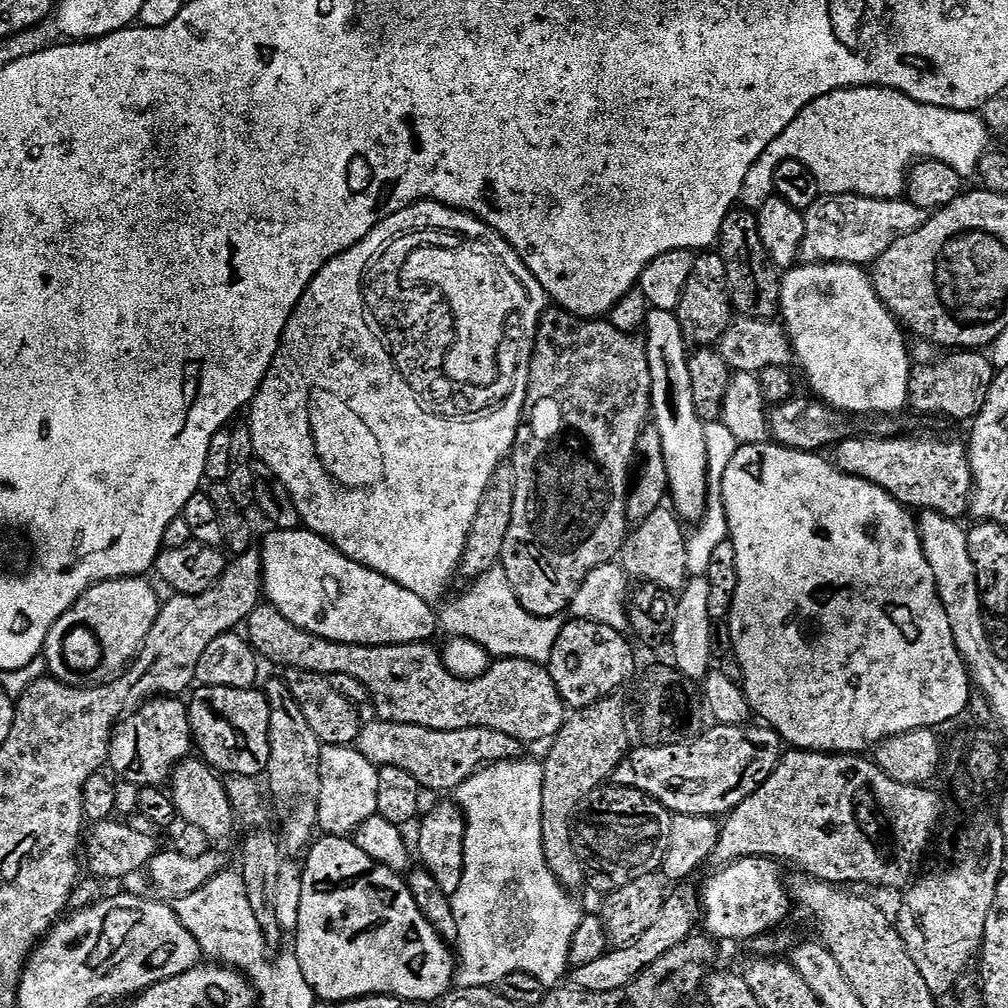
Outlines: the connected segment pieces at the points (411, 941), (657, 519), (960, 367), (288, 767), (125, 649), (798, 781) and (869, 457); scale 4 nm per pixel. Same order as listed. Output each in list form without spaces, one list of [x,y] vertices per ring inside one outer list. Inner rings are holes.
[[[321,835],[307,849],[307,856],[308,861],[304,860],[302,864],[294,953],[301,963],[306,982],[321,1001],[351,1002],[361,996],[396,996],[396,980],[402,984],[402,980],[408,980],[406,974],[412,976],[412,988],[414,984],[420,988],[420,980],[446,980],[457,975],[458,964],[453,949],[436,932],[436,927],[425,918],[422,910],[418,910],[418,902],[414,902],[414,894],[410,894],[408,881],[401,873],[378,863],[359,849],[355,839],[343,835]]]
[[[661,506],[649,517],[635,525],[634,531],[627,537],[622,551],[622,565],[629,577],[648,580],[660,588],[680,590],[688,583],[690,575],[687,568],[688,544],[684,540],[684,528],[680,520],[668,509]]]
[[[956,350],[945,360],[936,360],[933,364],[917,363],[908,380],[908,404],[936,416],[975,417],[986,402],[993,375],[993,361],[980,350]]]
[[[283,679],[270,681],[266,695],[270,706],[270,758],[266,769],[266,788],[271,799],[273,796],[286,807],[292,808],[288,816],[289,824],[285,826],[282,835],[283,847],[287,851],[289,848],[292,852],[303,853],[313,843],[312,828],[314,830],[317,827],[317,805],[313,801],[319,797],[321,789],[319,764],[322,745],[314,730],[310,730],[310,722],[306,722],[302,706],[298,706],[294,694]]]
[[[139,576],[101,580],[56,619],[42,653],[55,679],[75,688],[87,688],[95,672],[108,678],[127,669],[150,634],[162,605],[161,597],[156,597],[146,581]]]
[[[785,751],[781,755],[776,769],[766,777],[764,784],[757,792],[752,792],[732,813],[728,816],[728,821],[719,829],[719,851],[725,852],[728,858],[766,856],[775,858],[777,861],[793,860],[796,864],[801,864],[804,868],[809,868],[811,875],[822,880],[830,881],[833,884],[841,884],[843,886],[858,886],[854,884],[863,884],[870,886],[874,880],[884,880],[884,876],[880,876],[880,872],[884,872],[884,864],[880,864],[880,860],[876,860],[876,854],[879,847],[869,836],[865,829],[856,832],[856,824],[852,824],[852,804],[848,804],[848,780],[844,780],[844,764],[836,764],[836,760],[820,760],[820,752],[816,756],[789,756]]]
[[[852,434],[835,445],[834,460],[845,470],[878,468],[884,478],[884,489],[912,510],[940,512],[953,518],[967,513],[972,499],[972,464],[968,461],[968,450],[956,440],[943,440],[940,436],[857,436]]]

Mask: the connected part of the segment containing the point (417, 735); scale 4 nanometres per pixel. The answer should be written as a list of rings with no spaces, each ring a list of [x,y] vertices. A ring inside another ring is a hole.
[[[375,719],[361,727],[359,751],[377,766],[393,764],[399,769],[406,769],[425,791],[455,791],[485,764],[521,759],[525,755],[523,741],[486,727],[440,729],[408,721]]]

